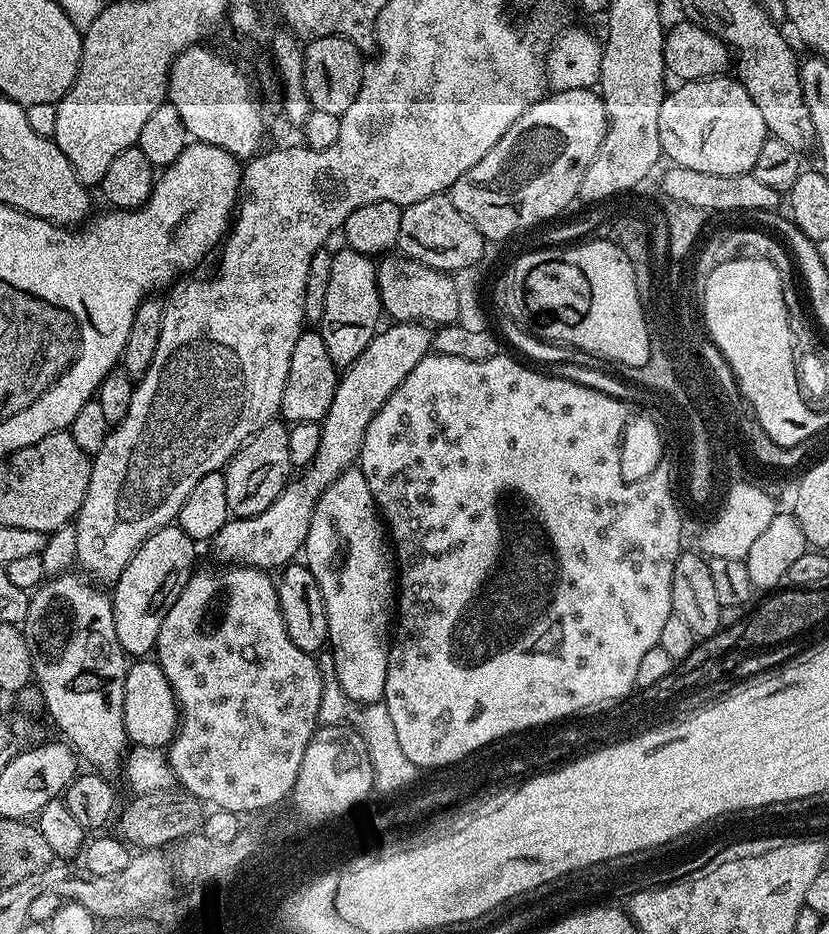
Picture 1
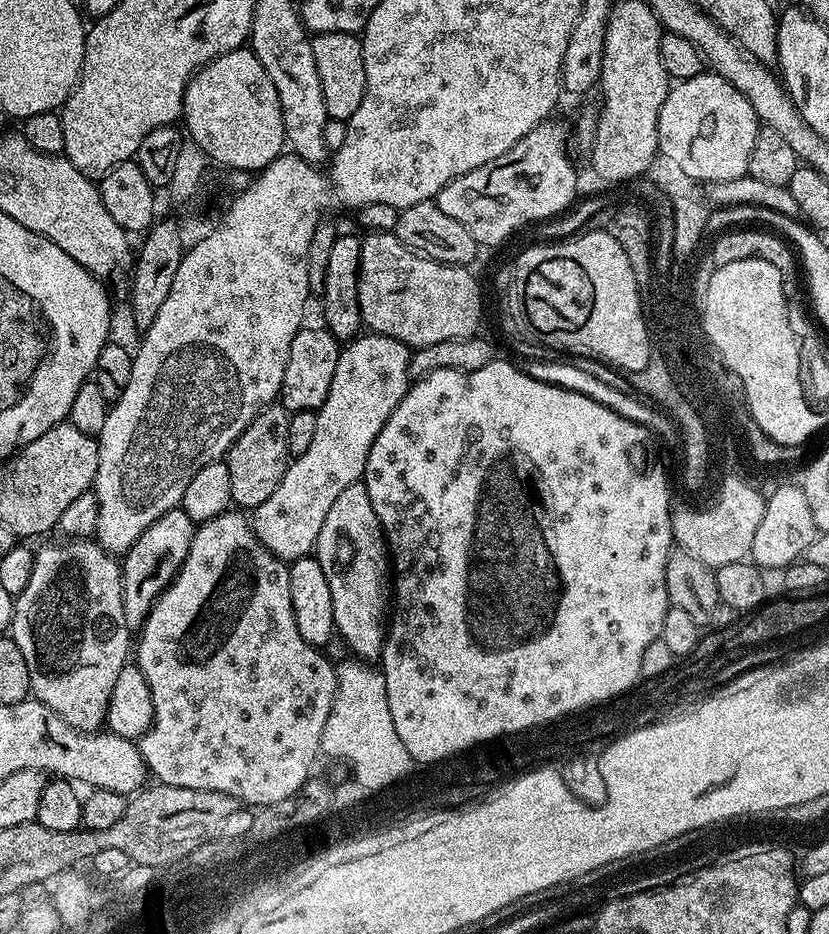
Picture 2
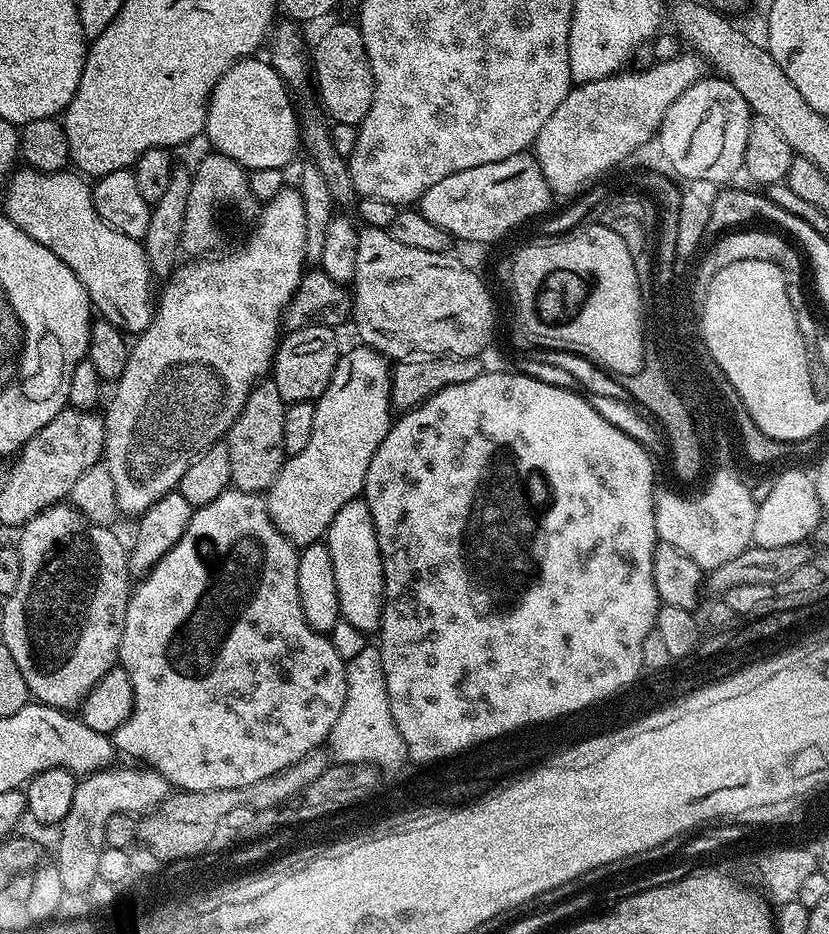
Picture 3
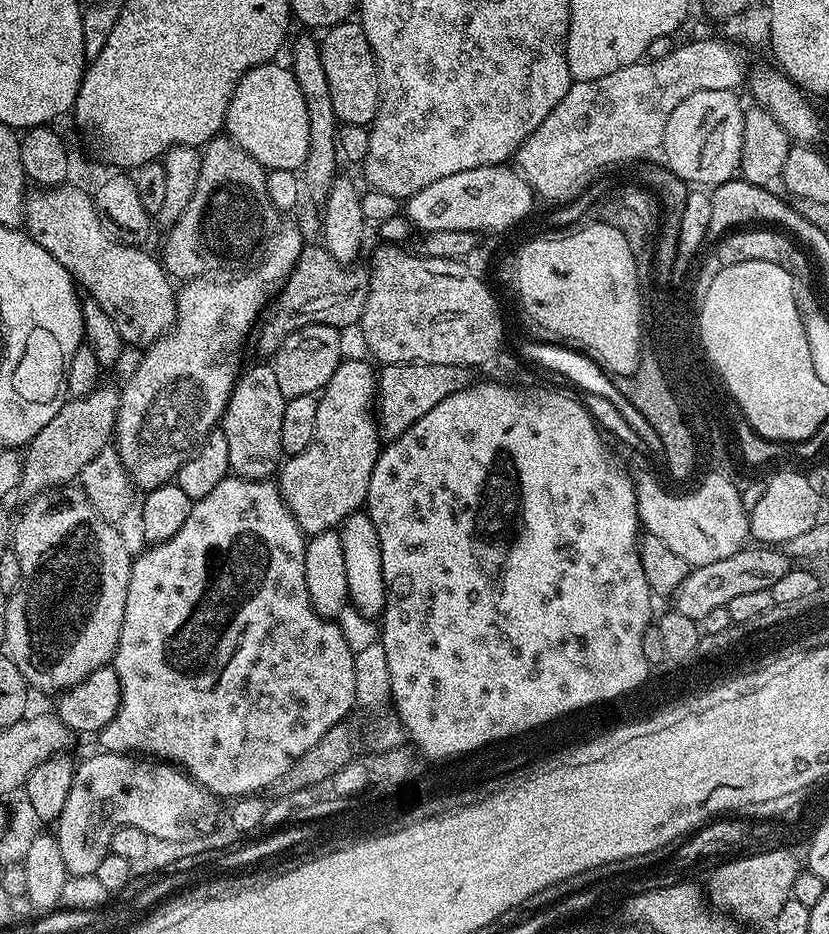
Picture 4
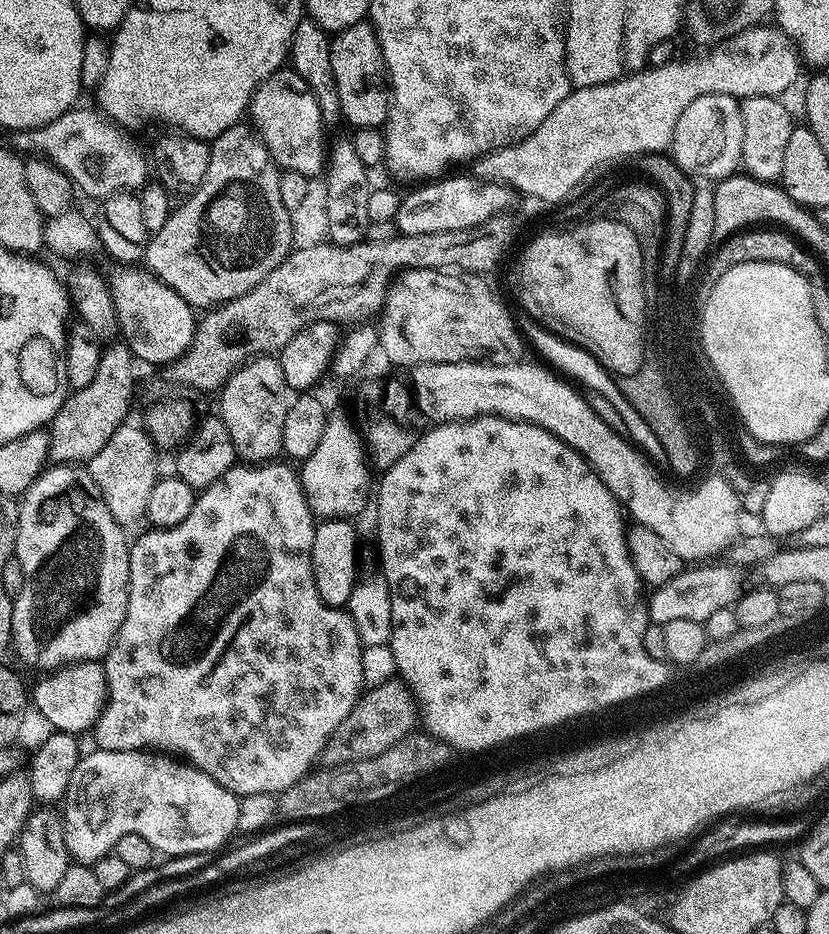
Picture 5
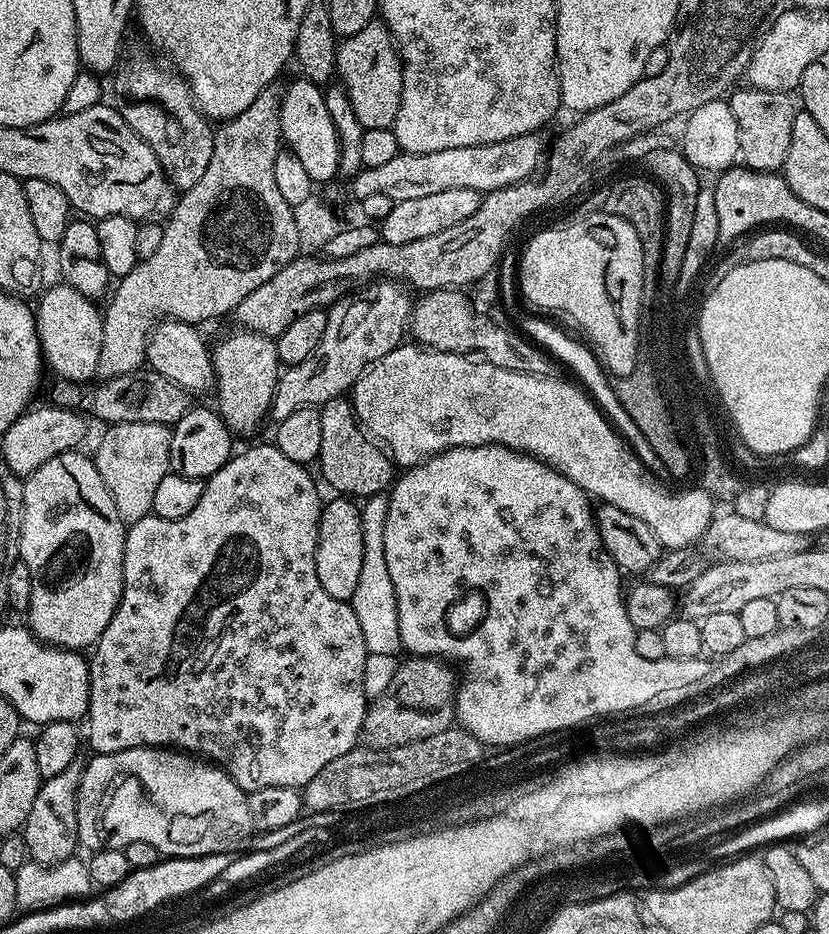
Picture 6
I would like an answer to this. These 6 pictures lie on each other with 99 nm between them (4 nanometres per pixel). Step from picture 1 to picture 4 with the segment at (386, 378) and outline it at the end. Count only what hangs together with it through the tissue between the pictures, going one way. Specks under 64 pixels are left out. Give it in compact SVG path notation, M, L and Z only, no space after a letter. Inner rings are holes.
M341 359L338 370L334 370L334 378L324 391L319 393L318 422L314 430L314 438L302 454L287 457L278 469L278 487L284 495L284 504L294 514L296 525L305 534L331 532L339 529L346 517L359 512L365 507L370 486L370 474L374 470L376 460L380 457L382 439L376 433L378 420L374 415L374 405L378 400L378 376L364 360Z

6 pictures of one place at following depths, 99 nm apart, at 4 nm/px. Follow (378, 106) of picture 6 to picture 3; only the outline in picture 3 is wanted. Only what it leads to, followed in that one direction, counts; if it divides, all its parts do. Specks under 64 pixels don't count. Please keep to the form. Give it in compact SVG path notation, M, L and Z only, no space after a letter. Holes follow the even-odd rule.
M355 23L330 25L311 49L311 71L314 73L314 88L316 86L320 91L327 119L337 124L359 126L370 110L376 89L370 58L366 54L359 27Z

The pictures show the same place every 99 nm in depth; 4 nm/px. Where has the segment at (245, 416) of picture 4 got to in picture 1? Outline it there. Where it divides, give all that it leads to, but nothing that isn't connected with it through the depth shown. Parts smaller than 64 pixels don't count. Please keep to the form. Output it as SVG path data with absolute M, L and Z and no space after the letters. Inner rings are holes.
M279 419L271 420L269 424L262 426L262 430L245 440L240 449L232 455L232 459L224 465L222 471L226 478L226 502L233 517L262 514L262 510L274 503L278 494L282 494L282 490L290 483L294 469L290 462L288 429L287 423Z

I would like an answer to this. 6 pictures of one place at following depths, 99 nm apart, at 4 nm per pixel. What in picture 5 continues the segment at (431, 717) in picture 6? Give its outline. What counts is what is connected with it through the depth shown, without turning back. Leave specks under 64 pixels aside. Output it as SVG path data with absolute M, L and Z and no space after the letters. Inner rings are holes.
M393 678L376 687L369 687L357 700L354 710L350 710L350 714L346 714L346 718L342 720L342 726L338 726L338 730L334 730L334 734L328 739L328 745L324 747L323 763L331 766L374 758L378 754L390 750L390 746L402 742L406 736L413 735L415 728L412 727L415 724L418 724L418 703L411 689L403 680Z

